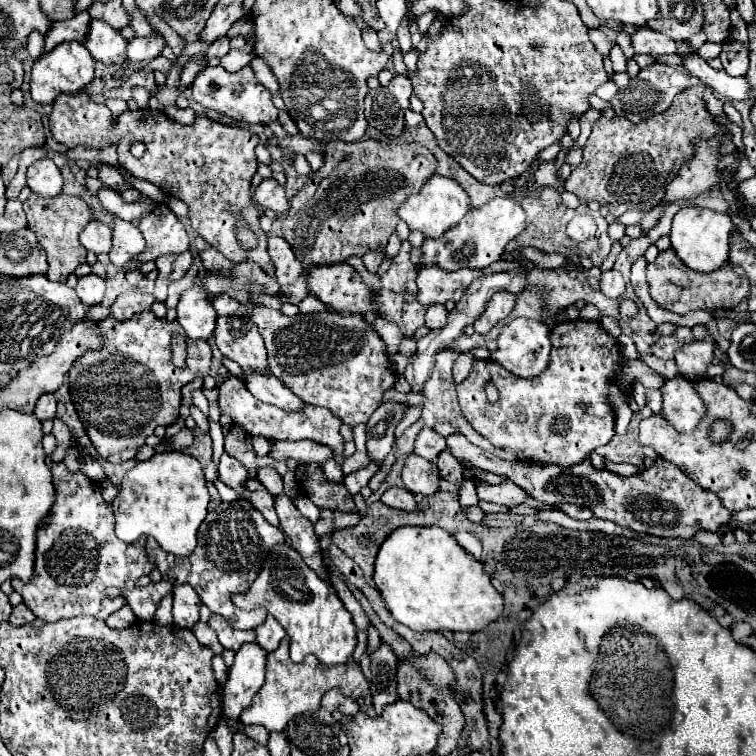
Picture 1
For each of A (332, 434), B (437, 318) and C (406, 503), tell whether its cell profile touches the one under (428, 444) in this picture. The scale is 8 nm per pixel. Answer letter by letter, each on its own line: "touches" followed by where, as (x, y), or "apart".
A: apart
B: apart
C: apart

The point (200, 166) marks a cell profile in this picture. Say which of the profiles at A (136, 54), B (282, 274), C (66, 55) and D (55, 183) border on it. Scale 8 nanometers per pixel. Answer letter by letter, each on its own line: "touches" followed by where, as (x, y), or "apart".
A: apart
B: touches (269, 255)
C: touches (67, 92)
D: apart

